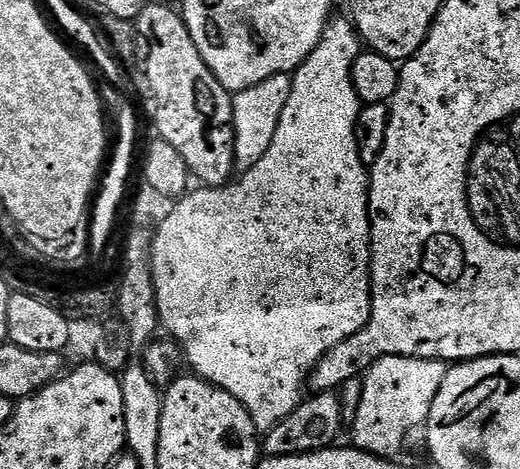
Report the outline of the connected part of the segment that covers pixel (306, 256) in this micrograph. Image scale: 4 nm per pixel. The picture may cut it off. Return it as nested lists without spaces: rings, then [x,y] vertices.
[[[329,19],[326,30],[322,34],[322,38],[318,42],[318,46],[314,46],[314,50],[310,54],[310,58],[306,58],[306,62],[302,62],[302,66],[291,73],[292,89],[290,90],[290,99],[286,101],[286,110],[282,110],[282,118],[278,122],[278,130],[274,133],[274,142],[270,142],[270,150],[266,150],[266,154],[262,154],[262,162],[258,162],[250,171],[243,173],[235,182],[229,183],[223,188],[215,190],[207,187],[197,187],[195,190],[189,191],[187,194],[179,197],[175,201],[172,209],[169,210],[169,216],[165,221],[155,225],[154,235],[151,237],[152,246],[152,281],[154,282],[154,290],[156,291],[156,315],[159,323],[162,325],[169,337],[174,338],[176,344],[183,351],[183,359],[192,363],[191,371],[195,375],[201,376],[203,380],[210,381],[214,386],[218,386],[222,390],[226,390],[230,394],[234,394],[234,398],[238,398],[238,402],[242,402],[242,406],[246,406],[246,410],[254,418],[257,428],[261,433],[270,431],[278,422],[282,422],[282,418],[286,418],[300,404],[302,393],[300,391],[306,388],[310,380],[310,373],[316,367],[327,352],[334,350],[334,346],[338,346],[338,342],[346,342],[346,338],[350,338],[354,334],[358,334],[365,326],[372,313],[372,227],[370,226],[370,218],[368,217],[368,181],[370,179],[369,169],[362,162],[362,158],[358,154],[358,142],[356,141],[356,123],[358,122],[358,114],[362,107],[358,94],[352,85],[352,67],[354,62],[360,57],[362,51],[362,41],[359,32],[356,31],[351,19],[336,20]]]

